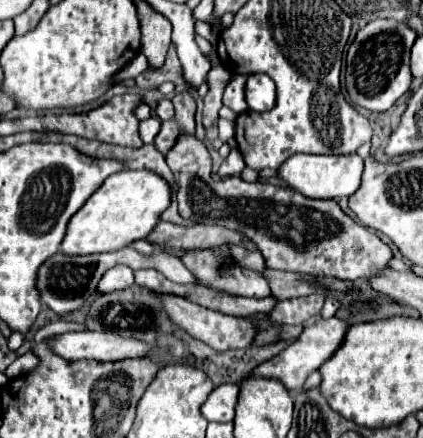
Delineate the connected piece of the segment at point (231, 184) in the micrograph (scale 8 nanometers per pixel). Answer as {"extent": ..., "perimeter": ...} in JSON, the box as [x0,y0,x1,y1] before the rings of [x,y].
{"extent":[166,135,392,281],"perimeter":[[[182,135],[174,149],[166,153],[166,163],[176,177],[180,215],[198,223],[218,223],[242,231],[258,243],[270,269],[360,281],[380,275],[384,267],[390,267],[392,249],[376,233],[348,217],[336,201],[308,199],[288,187],[274,187],[262,181],[246,183],[240,177],[212,181],[210,153],[194,135]]]}

